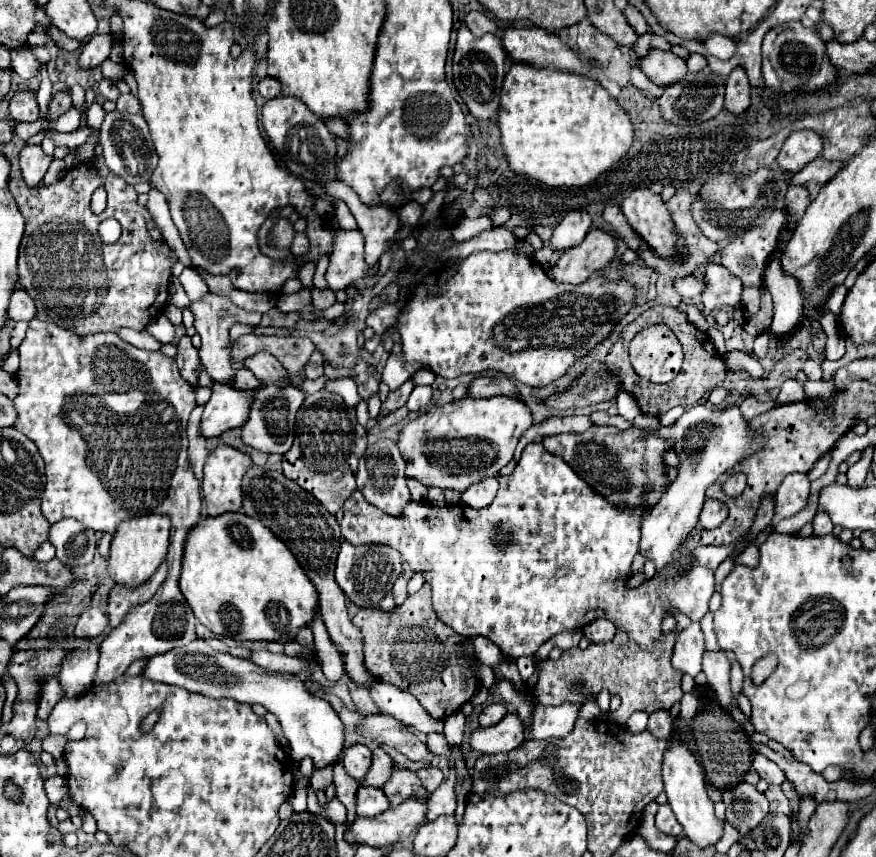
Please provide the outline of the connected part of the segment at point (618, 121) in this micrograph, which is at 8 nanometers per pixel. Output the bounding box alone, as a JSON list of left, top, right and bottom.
[498,63,634,187]

